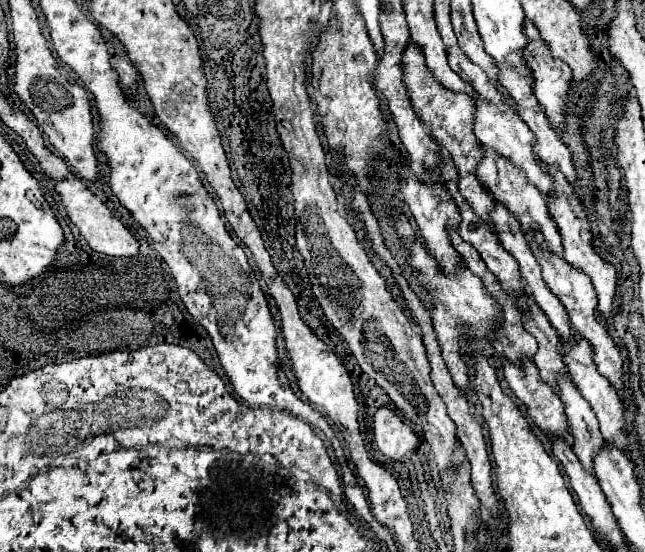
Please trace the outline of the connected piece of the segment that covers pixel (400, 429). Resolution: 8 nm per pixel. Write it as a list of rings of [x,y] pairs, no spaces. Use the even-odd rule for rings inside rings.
[[[380,408],[374,414],[374,440],[378,450],[392,460],[404,458],[420,444],[414,430],[388,408]]]

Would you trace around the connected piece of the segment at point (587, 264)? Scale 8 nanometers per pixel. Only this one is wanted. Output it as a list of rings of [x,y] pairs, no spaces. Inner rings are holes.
[[[548,168],[548,172],[552,174],[554,178],[554,194],[548,202],[548,210],[562,234],[562,244],[564,244],[564,254],[566,254],[566,262],[572,264],[574,268],[578,268],[580,272],[584,272],[586,276],[590,276],[594,288],[596,288],[596,294],[598,294],[598,320],[602,324],[608,324],[614,316],[614,298],[616,298],[616,290],[618,290],[618,268],[604,260],[600,256],[600,252],[596,250],[594,246],[594,234],[590,230],[590,220],[586,216],[586,210],[580,202],[580,198],[576,196],[574,188],[570,188],[570,184],[566,184],[566,178],[562,174],[558,174],[554,168]]]

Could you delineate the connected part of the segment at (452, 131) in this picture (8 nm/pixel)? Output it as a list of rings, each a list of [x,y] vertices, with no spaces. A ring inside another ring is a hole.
[[[414,42],[408,44],[404,58],[402,58],[402,64],[404,64],[404,82],[410,92],[414,110],[418,112],[418,116],[422,118],[426,128],[430,128],[432,136],[450,152],[454,164],[458,166],[460,194],[468,200],[468,204],[474,208],[474,212],[490,224],[488,214],[490,214],[490,208],[494,208],[496,200],[490,194],[490,190],[478,180],[478,176],[474,176],[474,168],[476,168],[478,160],[482,160],[482,144],[478,142],[478,138],[474,134],[476,102],[466,94],[454,94],[454,92],[446,90],[442,84],[438,84],[436,78],[432,76],[432,72],[426,68],[422,48],[418,44],[414,44]]]

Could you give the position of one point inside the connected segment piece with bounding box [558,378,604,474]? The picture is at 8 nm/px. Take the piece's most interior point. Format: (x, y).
(585, 429)

